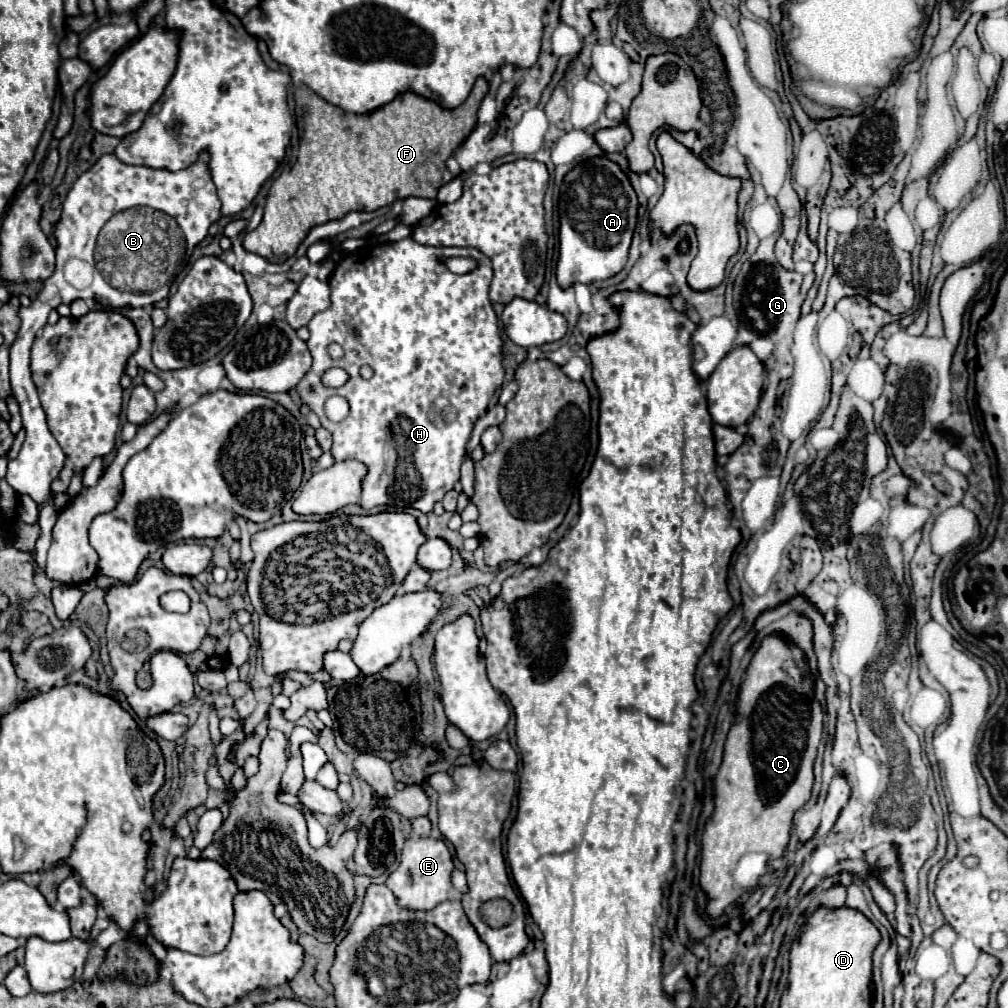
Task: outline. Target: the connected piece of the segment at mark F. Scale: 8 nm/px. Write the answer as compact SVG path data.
M477 78L469 98L459 108L453 110L445 110L437 102L427 100L415 92L403 92L393 102L373 112L351 114L351 112L343 112L339 106L329 104L305 84L295 84L294 114L296 119L305 124L299 144L301 152L297 156L297 162L291 166L291 170L279 174L279 178L273 180L267 194L263 220L253 232L245 234L243 248L247 252L255 252L263 256L273 264L281 264L295 254L297 246L307 236L309 228L313 228L315 224L343 218L351 210L371 212L381 206L393 204L397 198L421 196L421 198L435 200L437 190L449 180L449 170L445 166L445 160L475 128L477 110L487 90L489 90L487 80Z

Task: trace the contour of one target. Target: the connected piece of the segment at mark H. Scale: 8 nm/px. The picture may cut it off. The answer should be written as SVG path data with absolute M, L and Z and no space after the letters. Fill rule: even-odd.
M411 236L399 242L367 244L361 250L349 252L337 262L329 276L333 306L317 312L307 324L311 332L307 346L313 356L313 366L297 384L297 390L301 400L319 416L323 428L333 434L331 452L335 460L355 458L369 468L359 500L363 508L371 510L387 504L397 508L417 508L427 514L459 480L459 466L473 426L487 412L505 374L503 340L499 336L495 310L487 296L491 278L491 260L483 252L475 248L423 246L415 244ZM451 256L475 258L477 268L467 274L453 274L441 264L441 258ZM333 342L345 352L339 360L333 360L327 352ZM363 364L373 368L371 380L359 376ZM333 366L343 368L349 374L349 382L341 388L323 388L321 374ZM333 394L347 398L351 406L351 412L343 422L331 422L323 412L325 400Z

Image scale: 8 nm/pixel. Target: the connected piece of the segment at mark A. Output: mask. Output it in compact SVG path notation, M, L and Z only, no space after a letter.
M607 156L587 158L565 174L559 196L557 282L561 288L575 282L605 280L625 266L637 228L637 208L637 194L629 176Z

